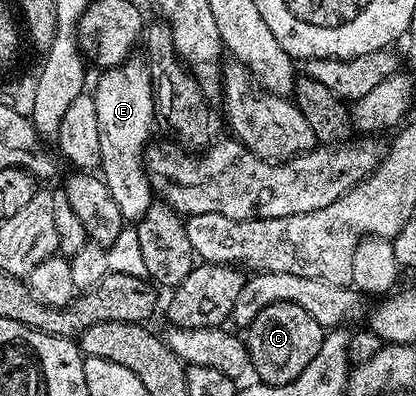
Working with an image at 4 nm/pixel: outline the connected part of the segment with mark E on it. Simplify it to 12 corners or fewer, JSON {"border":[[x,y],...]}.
{"border":[[143,58],[99,72],[91,92],[99,174],[125,221],[154,202],[157,126]]}

